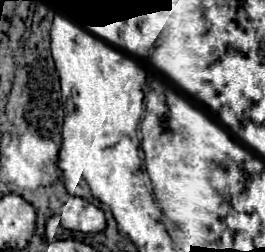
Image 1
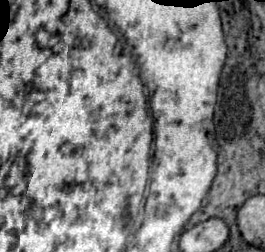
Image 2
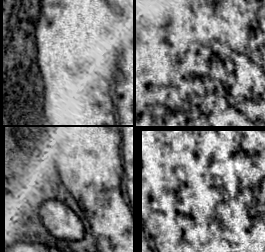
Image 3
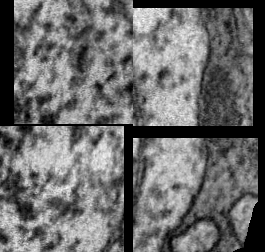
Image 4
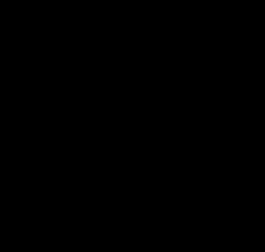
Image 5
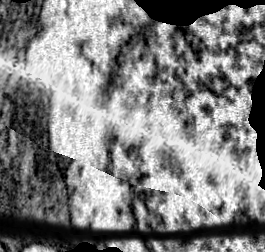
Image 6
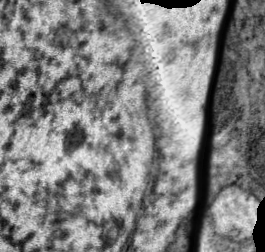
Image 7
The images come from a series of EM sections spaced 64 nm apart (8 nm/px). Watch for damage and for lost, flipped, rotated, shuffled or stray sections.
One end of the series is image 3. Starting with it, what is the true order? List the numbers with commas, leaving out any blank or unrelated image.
3, 6, 4, 2, 7, 1

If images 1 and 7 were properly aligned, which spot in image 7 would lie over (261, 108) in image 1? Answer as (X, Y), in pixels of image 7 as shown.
(10, 111)

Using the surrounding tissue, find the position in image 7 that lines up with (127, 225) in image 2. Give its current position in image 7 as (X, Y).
(137, 211)

